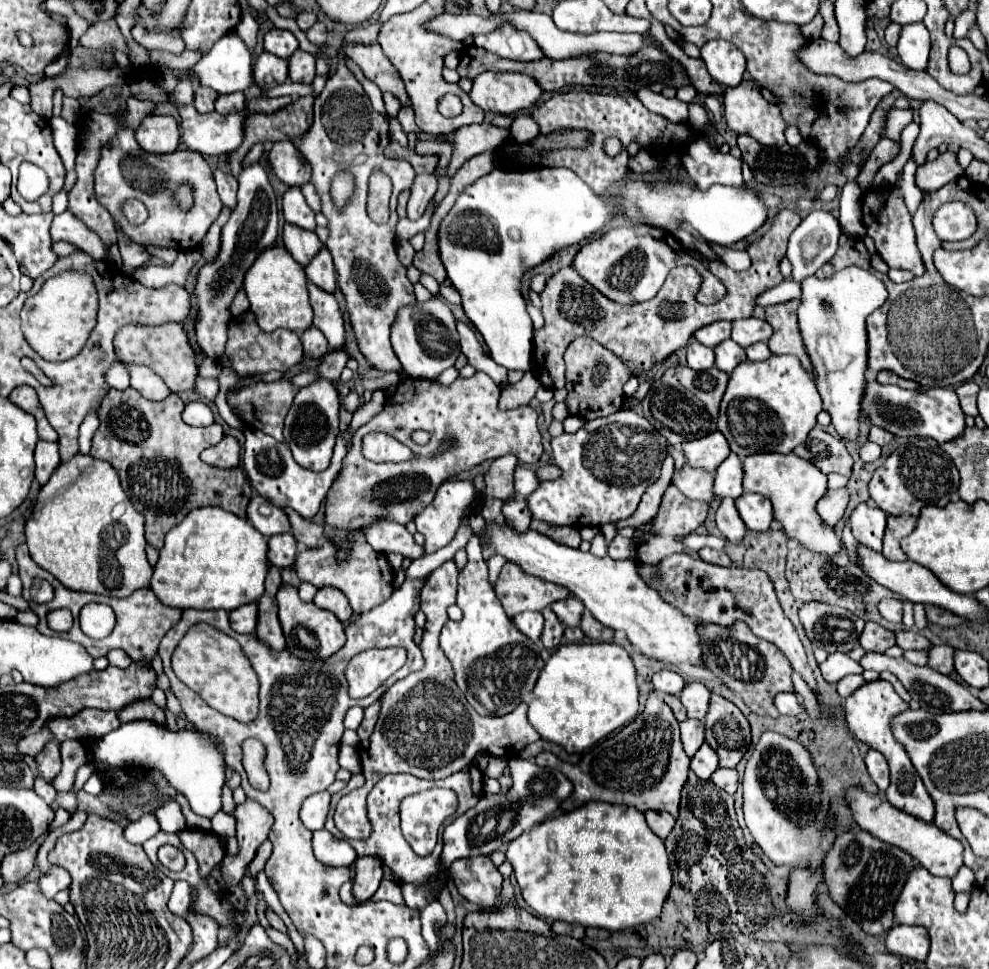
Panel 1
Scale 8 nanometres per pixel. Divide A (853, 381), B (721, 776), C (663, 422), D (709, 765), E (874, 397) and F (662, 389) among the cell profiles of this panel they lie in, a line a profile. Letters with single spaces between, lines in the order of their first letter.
A
B
C F
D
E

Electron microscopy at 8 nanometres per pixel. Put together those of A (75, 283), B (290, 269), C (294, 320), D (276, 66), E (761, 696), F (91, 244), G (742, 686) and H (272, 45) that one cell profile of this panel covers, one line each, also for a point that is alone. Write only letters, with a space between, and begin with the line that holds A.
A
B C
D
E G
F
H

